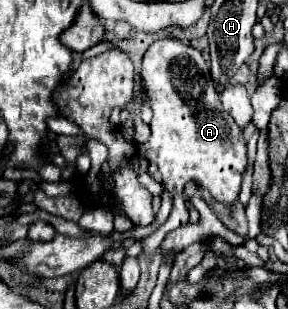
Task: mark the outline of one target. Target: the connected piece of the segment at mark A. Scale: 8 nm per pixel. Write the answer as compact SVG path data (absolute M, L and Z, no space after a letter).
M158 40L148 48L140 76L146 88L146 102L154 110L154 118L150 122L152 136L146 144L142 144L142 150L148 160L158 164L164 190L168 190L172 198L180 198L184 184L194 180L200 188L210 192L216 202L224 204L226 208L232 208L238 200L242 176L248 168L248 146L244 132L238 128L234 118L224 112L220 92L216 90L216 84L202 54L192 46L184 46L180 40Z

